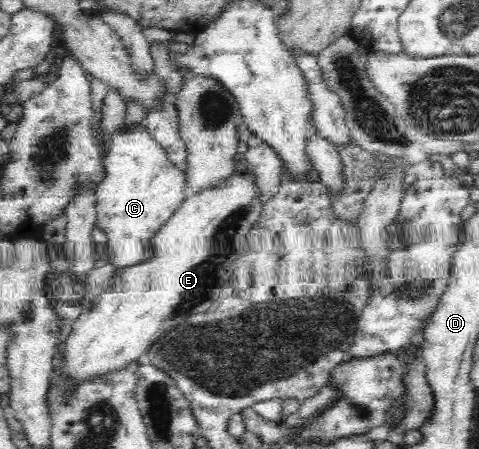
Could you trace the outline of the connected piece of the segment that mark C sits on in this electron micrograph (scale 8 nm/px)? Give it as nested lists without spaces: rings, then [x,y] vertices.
[[[144,124],[141,126],[131,131],[120,129],[116,134],[111,135],[104,161],[106,174],[95,189],[96,226],[100,227],[106,235],[109,265],[117,271],[138,266],[153,257],[154,237],[186,198],[183,194],[184,173],[168,158],[166,151],[146,131]]]

